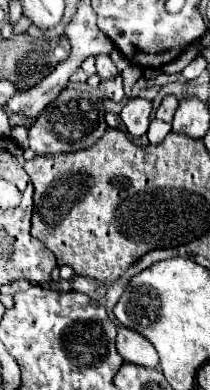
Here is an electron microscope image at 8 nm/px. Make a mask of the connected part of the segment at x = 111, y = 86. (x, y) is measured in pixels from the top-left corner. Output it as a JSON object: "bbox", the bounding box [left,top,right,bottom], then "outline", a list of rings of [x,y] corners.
{"bbox":[99,74,125,102],"outline":[[[117,74],[117,76],[111,78],[111,80],[101,80],[99,90],[101,90],[107,98],[119,102],[119,100],[123,100],[123,96],[125,96],[125,92],[123,92],[123,78]]]}

